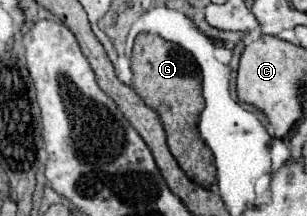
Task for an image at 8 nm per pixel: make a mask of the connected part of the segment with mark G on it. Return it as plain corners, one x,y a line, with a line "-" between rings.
143,32
135,38
131,68
133,90
143,98
147,106
151,106
159,114
167,132
167,144
171,154
177,158
179,166
193,182
209,188
215,180
215,166
213,154
201,140
197,130
199,114
205,106
205,100
201,96
201,70
197,62
179,44
173,44
157,34

